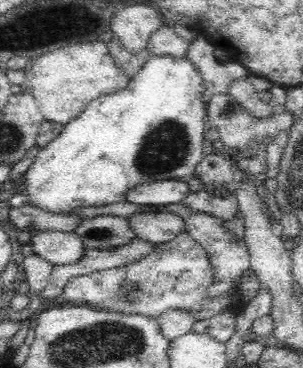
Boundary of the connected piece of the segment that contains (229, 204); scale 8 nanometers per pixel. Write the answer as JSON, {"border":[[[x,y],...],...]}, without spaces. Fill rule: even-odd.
{"border":[[[200,189],[187,193],[180,202],[193,212],[210,214],[221,219],[232,219],[238,215],[237,199],[231,196],[219,196],[214,190]]]}

